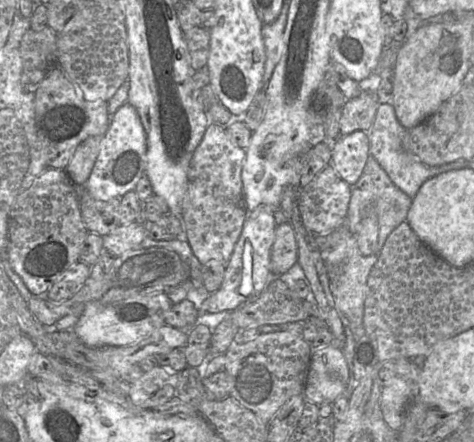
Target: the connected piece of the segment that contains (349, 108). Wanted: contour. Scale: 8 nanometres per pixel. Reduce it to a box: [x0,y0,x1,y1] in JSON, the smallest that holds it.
[340,92,379,136]

